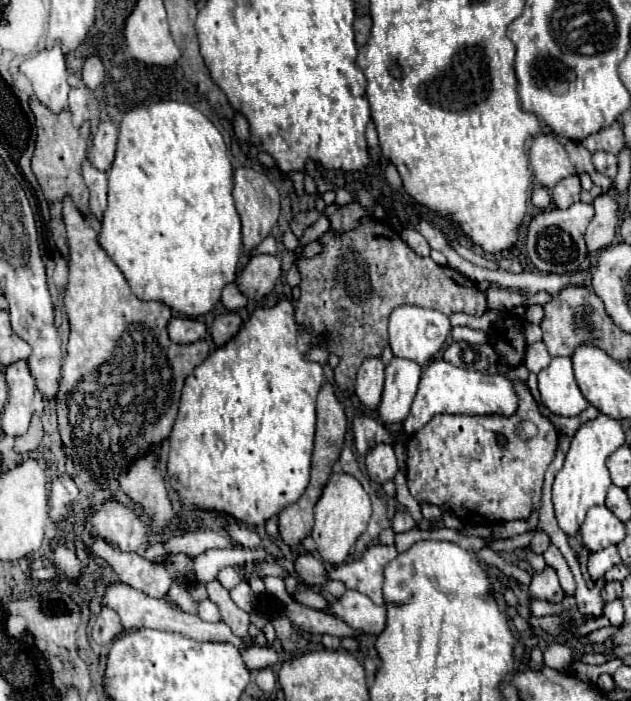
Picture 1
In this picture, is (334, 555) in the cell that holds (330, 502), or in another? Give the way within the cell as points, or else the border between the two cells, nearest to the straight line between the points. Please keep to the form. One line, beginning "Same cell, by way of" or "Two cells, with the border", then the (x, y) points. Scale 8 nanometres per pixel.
Same cell, by way of (346, 518), (341, 533)

